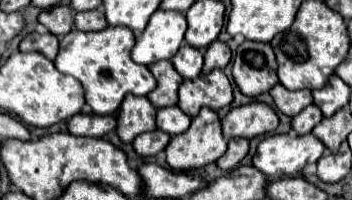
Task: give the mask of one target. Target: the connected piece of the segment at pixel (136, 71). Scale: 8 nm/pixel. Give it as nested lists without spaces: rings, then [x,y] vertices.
[[[106,27],[94,33],[72,29],[62,41],[54,65],[60,73],[76,77],[84,87],[84,99],[96,115],[116,113],[124,95],[148,95],[156,87],[154,75],[146,65],[138,65],[130,57],[134,33],[128,27]]]

